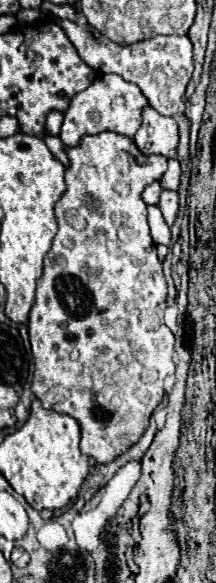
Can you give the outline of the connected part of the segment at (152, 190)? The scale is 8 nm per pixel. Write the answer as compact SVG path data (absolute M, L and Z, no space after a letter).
M154 182L154 184L150 184L150 186L144 190L142 200L144 200L148 206L150 206L150 204L158 204L158 200L160 200L160 192L162 192L160 182Z

